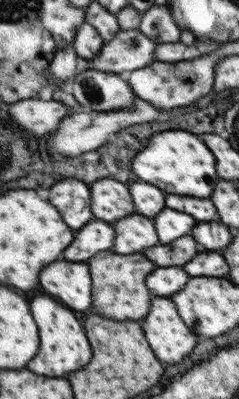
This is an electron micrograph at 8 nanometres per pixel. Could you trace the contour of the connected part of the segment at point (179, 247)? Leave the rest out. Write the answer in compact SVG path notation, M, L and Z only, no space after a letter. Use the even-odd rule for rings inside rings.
M186 235L170 245L156 245L144 251L144 255L158 267L182 267L198 255L198 243Z

